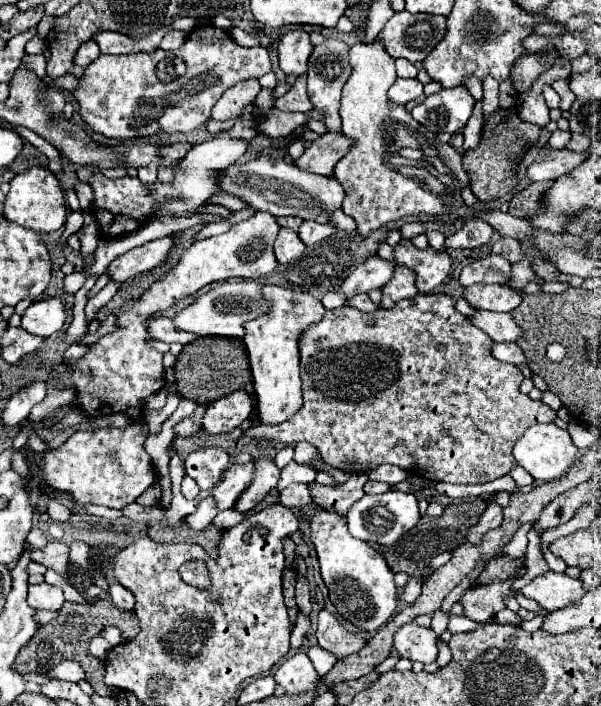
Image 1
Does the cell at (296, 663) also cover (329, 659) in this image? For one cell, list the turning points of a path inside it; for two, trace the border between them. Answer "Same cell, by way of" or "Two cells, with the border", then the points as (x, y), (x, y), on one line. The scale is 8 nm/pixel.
Two cells, with the border (305, 650), (307, 656), (311, 659), (312, 665), (315, 667), (316, 673), (320, 675)

